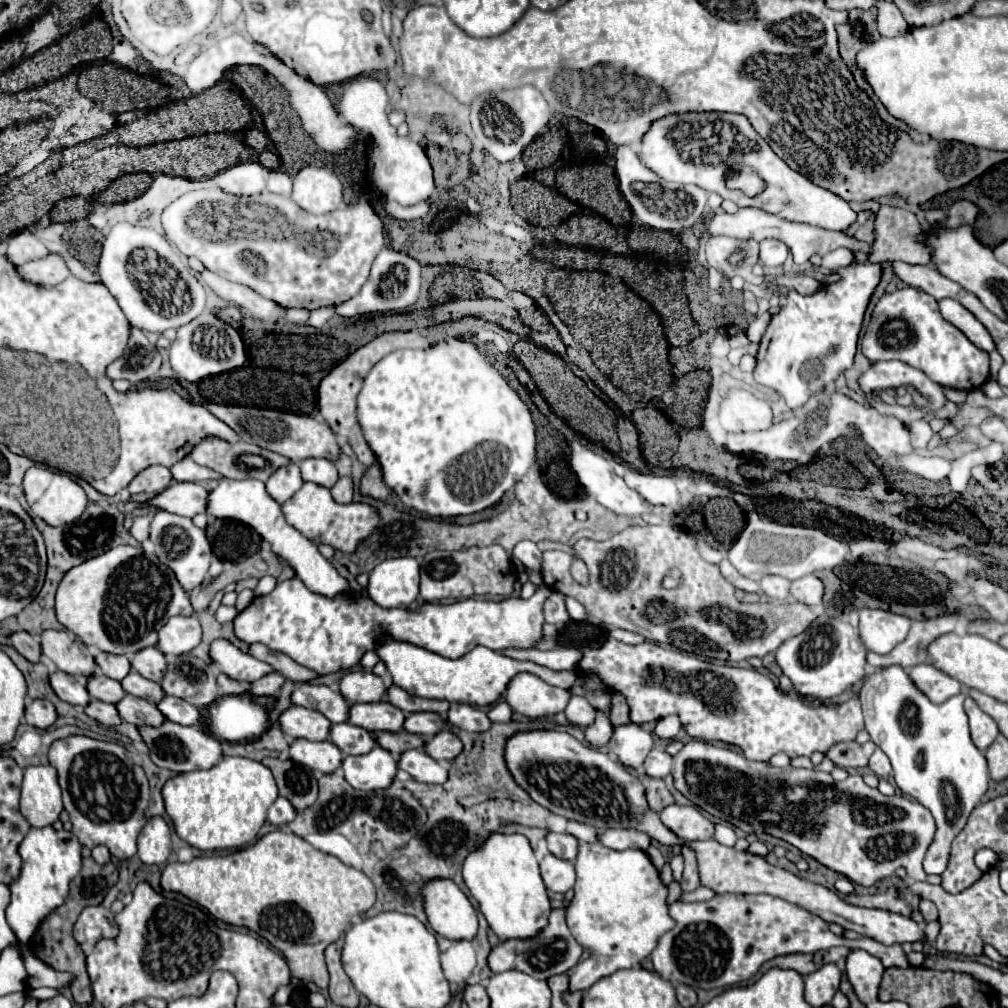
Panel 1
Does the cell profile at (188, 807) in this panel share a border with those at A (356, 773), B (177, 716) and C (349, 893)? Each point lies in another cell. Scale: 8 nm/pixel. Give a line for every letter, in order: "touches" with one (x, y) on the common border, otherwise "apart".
A: apart
B: apart
C: touches (238, 848)

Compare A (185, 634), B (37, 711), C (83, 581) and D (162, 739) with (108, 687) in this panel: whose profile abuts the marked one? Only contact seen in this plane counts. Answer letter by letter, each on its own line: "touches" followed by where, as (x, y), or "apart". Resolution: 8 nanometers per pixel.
A: apart
B: apart
C: apart
D: apart

